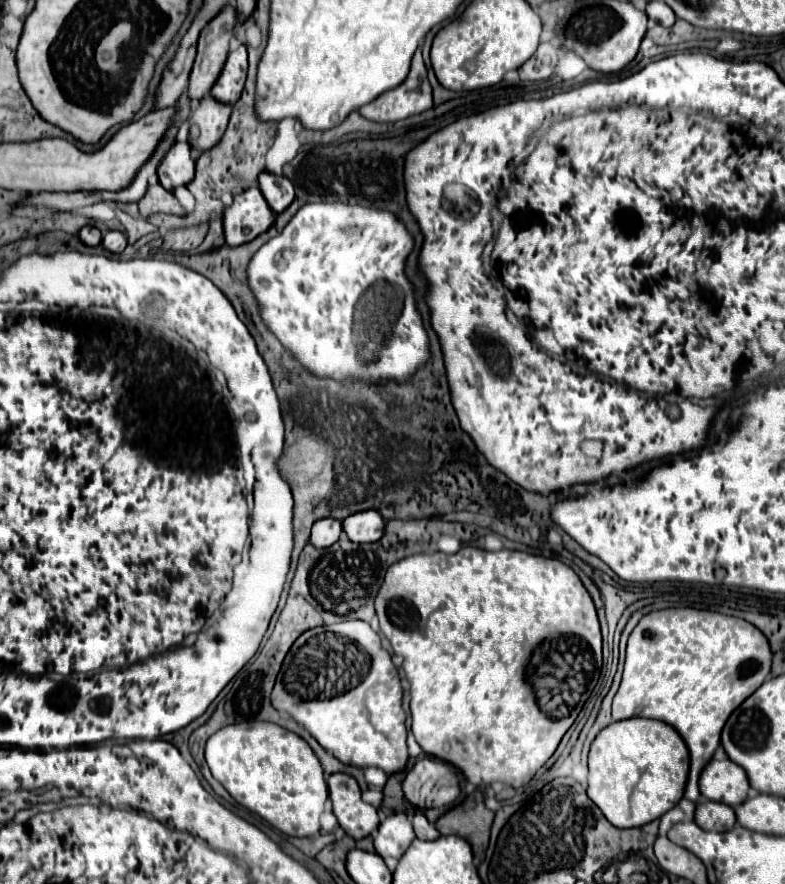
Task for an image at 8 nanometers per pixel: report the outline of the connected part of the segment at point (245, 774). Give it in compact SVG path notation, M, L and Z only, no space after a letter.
M239 722L215 732L205 746L207 766L235 802L265 818L287 836L315 836L329 798L319 758L311 746L273 722Z

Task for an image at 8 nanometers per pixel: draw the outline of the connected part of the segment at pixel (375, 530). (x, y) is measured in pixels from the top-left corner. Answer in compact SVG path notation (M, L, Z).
M357 512L343 520L343 528L353 542L377 542L385 534L385 518L379 512Z

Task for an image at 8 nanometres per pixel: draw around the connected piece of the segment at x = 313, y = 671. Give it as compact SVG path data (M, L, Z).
M345 620L331 626L317 626L303 632L287 652L277 682L271 692L271 704L275 710L287 712L295 722L309 730L309 734L337 760L343 764L367 768L375 766L393 774L403 770L407 754L407 728L405 712L401 708L401 684L397 668L391 662L391 656L381 646L381 638L371 626L363 620Z

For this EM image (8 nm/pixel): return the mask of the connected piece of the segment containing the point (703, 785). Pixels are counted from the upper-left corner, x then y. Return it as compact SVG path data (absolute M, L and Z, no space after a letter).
M713 758L701 772L699 790L709 800L723 802L727 806L739 806L747 798L749 782L745 770L729 758Z

